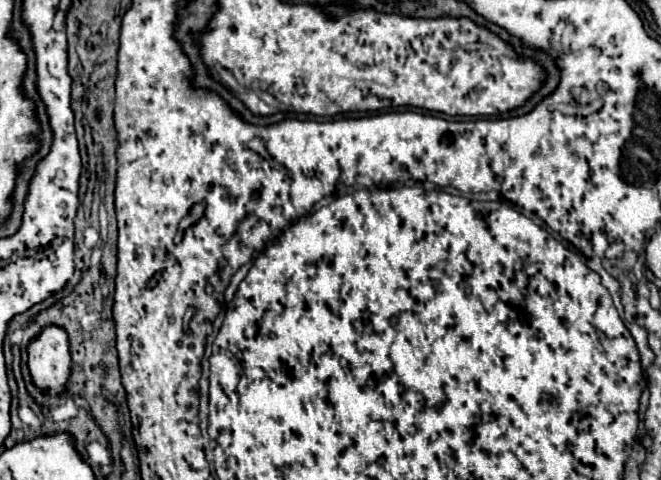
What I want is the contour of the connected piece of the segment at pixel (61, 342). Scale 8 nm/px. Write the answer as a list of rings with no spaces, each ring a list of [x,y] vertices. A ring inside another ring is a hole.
[[[47,326],[29,344],[29,372],[35,386],[45,388],[49,394],[65,390],[69,380],[69,342],[63,328]]]

